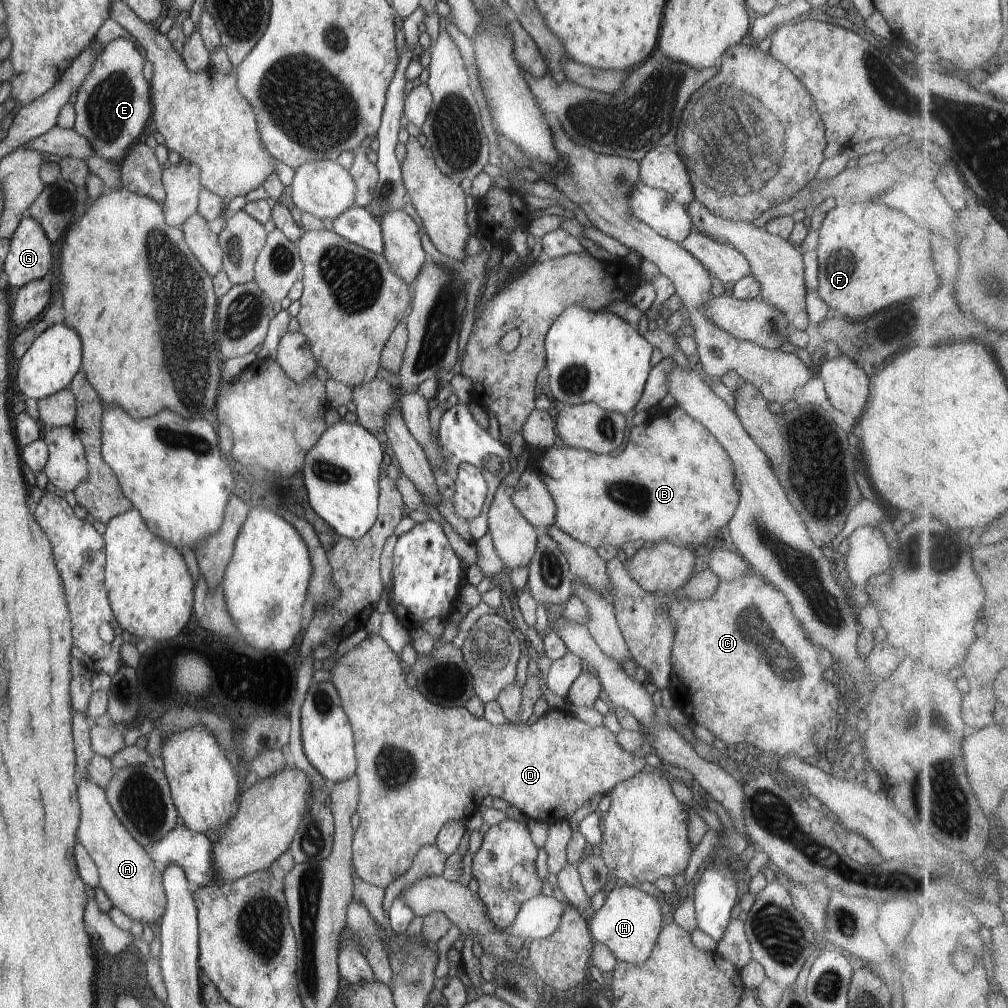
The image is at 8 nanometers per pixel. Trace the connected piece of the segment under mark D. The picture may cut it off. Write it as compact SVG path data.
M369 633L358 646L353 648L353 650L346 652L346 650L343 649L344 648L341 647L341 649L329 659L326 663L326 667L331 672L331 682L334 684L340 696L340 705L349 721L354 740L356 760L354 775L358 780L358 803L356 804L356 813L359 816L359 823L357 829L352 834L352 868L355 874L367 884L373 884L373 886L385 889L391 881L400 877L409 868L413 857L420 848L434 844L436 841L436 834L439 832L443 823L453 820L463 820L466 822L468 818L471 818L471 816L477 812L477 808L479 808L480 802L485 796L503 798L509 805L515 806L517 810L520 810L526 819L532 818L534 821L540 821L550 825L555 821L567 820L575 810L582 804L585 804L593 795L602 796L608 794L614 787L614 784L647 768L645 759L638 755L638 753L623 750L616 736L612 734L607 727L603 725L596 727L589 726L583 721L577 720L573 714L570 714L567 710L549 708L540 719L537 719L535 724L527 726L525 723L521 722L519 722L519 724L513 724L506 721L494 725L484 717L477 718L469 714L469 711L464 706L441 708L438 704L433 704L430 700L427 700L415 686L412 688L407 686L404 681L405 672L403 672L399 665L398 656L395 652L391 651L391 648L389 648L379 635Z

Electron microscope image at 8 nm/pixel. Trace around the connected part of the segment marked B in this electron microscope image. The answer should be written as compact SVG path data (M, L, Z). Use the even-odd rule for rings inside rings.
M676 404L663 410L655 418L645 419L637 426L632 426L628 435L627 443L620 455L611 457L609 455L596 455L583 449L572 449L563 446L563 448L549 448L537 450L527 447L529 450L529 464L527 469L535 472L541 479L541 482L548 488L551 498L555 505L555 518L553 526L568 534L571 538L579 541L581 544L590 546L598 551L606 551L608 548L619 547L623 542L642 542L649 540L652 543L659 543L660 540L677 544L678 546L687 546L693 551L700 553L701 550L713 543L717 543L719 529L726 526L731 520L738 503L738 490L733 487L734 468L729 455L723 450L723 447L715 440L715 437L694 418L691 418L683 409Z

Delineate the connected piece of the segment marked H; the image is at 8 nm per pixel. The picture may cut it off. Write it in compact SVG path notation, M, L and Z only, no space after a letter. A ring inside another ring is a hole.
M626 884L613 888L607 894L588 925L593 940L607 947L618 961L638 965L645 962L655 944L661 928L661 910L651 894L644 893L633 884Z

